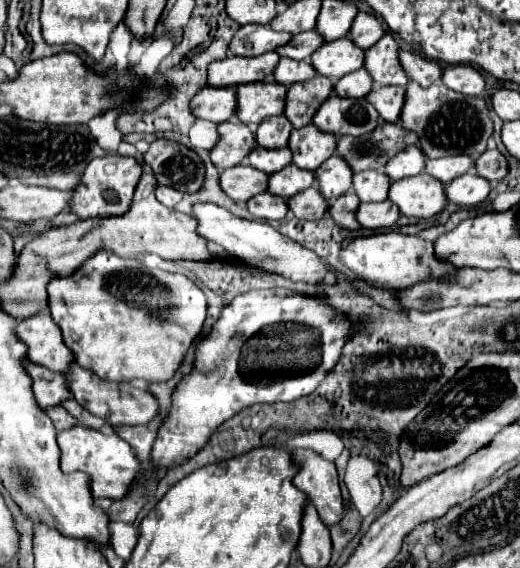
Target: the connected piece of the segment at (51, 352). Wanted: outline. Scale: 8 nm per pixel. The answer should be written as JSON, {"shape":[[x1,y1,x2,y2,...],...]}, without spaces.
{"shape":[[38,312,16,326,16,336,28,346,28,360,42,364,54,372,64,372,72,354,60,338,60,328,52,322,50,314]]}

